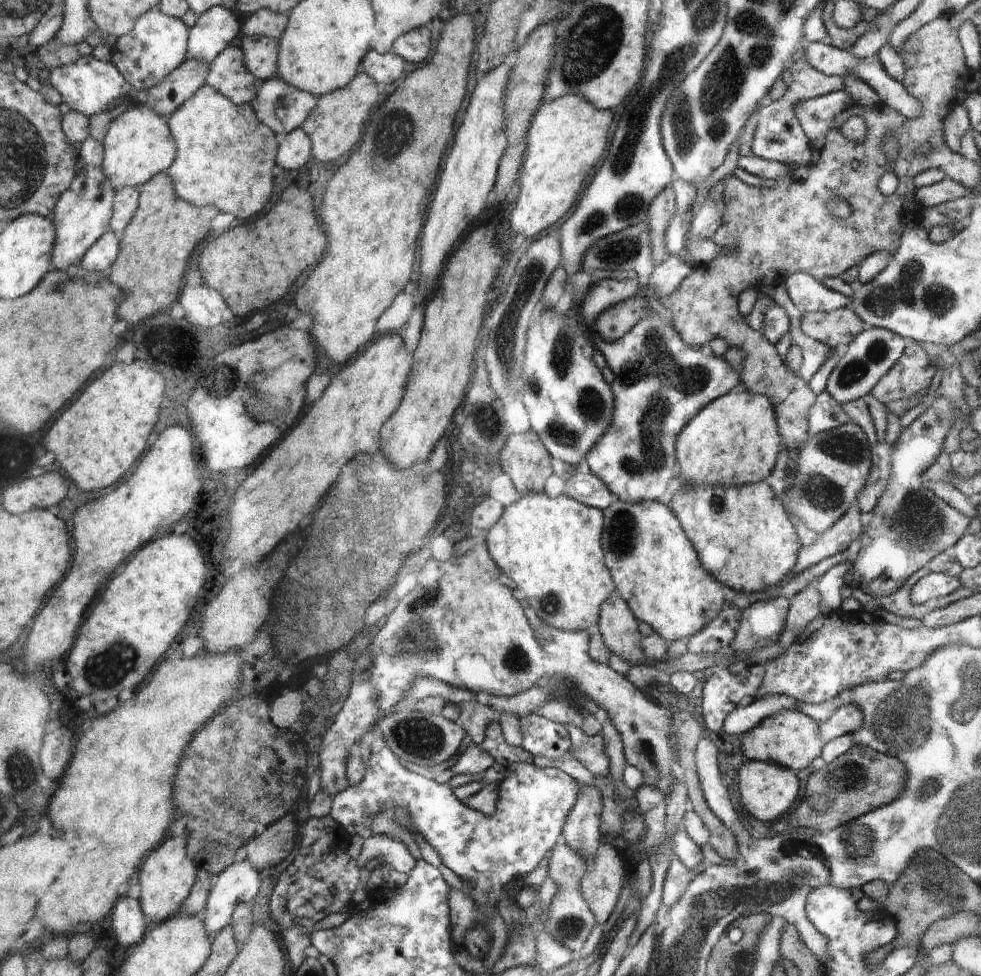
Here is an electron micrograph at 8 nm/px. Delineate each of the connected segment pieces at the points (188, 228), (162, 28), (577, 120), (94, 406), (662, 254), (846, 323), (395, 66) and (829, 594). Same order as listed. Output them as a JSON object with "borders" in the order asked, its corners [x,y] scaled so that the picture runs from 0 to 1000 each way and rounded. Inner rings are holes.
{"borders":[[[[159,178],[154,185],[144,190],[143,215],[139,215],[139,227],[130,232],[126,244],[122,244],[122,264],[114,273],[114,289],[124,297],[130,297],[130,305],[122,311],[122,326],[137,332],[163,318],[171,318],[177,307],[181,307],[188,295],[188,279],[192,260],[198,256],[212,234],[214,225],[222,221],[220,211],[200,213],[183,205],[177,197],[177,189],[171,178]],[[157,287],[157,289],[155,289]]],[[[160,7],[151,10],[138,24],[134,34],[122,37],[114,48],[113,66],[126,78],[135,90],[150,92],[168,83],[180,70],[191,63],[192,27]]],[[[586,96],[577,97],[562,103],[557,102],[556,107],[550,109],[549,117],[545,118],[545,125],[541,126],[541,132],[538,133],[537,157],[534,158],[533,170],[529,176],[529,182],[527,183],[528,189],[523,202],[525,207],[524,214],[521,215],[519,225],[520,232],[522,232],[524,238],[532,240],[535,244],[538,244],[538,242],[546,242],[546,240],[555,238],[559,232],[563,232],[567,225],[571,225],[571,223],[585,211],[589,199],[593,199],[593,195],[595,195],[595,182],[601,178],[601,172],[606,172],[608,168],[614,166],[614,160],[616,160],[618,152],[621,152],[620,133],[622,133],[622,127],[624,127],[624,123],[626,123],[624,117],[625,116],[622,113],[612,113],[610,110],[603,109],[603,106],[599,105],[598,100],[593,100],[593,98]]],[[[139,369],[135,373],[118,373],[114,379],[104,383],[98,391],[94,391],[88,398],[86,406],[80,408],[63,424],[63,428],[49,443],[47,457],[49,461],[55,461],[59,465],[59,473],[77,492],[82,502],[96,504],[96,502],[110,500],[118,496],[128,486],[128,482],[143,469],[143,465],[149,461],[149,451],[153,449],[153,443],[161,430],[165,402],[167,402],[167,387],[161,381],[157,381],[147,369]]],[[[681,191],[664,207],[661,215],[659,226],[664,230],[666,237],[667,268],[673,270],[683,263],[677,252],[677,240],[689,218],[688,196]]],[[[864,315],[856,316],[855,318],[850,318],[846,321],[828,320],[820,322],[815,332],[818,333],[820,343],[842,351],[844,355],[848,355],[848,357],[851,358],[856,355],[856,352],[866,353],[869,346],[871,346],[873,342],[877,342],[877,340],[881,339],[881,332],[879,332],[879,328],[877,328],[877,326]]],[[[375,51],[370,60],[370,70],[370,75],[376,80],[382,81],[385,85],[398,86],[412,76],[414,63],[400,53],[384,55],[381,51]]],[[[858,576],[844,584],[834,598],[834,605],[838,609],[838,625],[840,628],[852,627],[857,623],[860,627],[875,627],[877,618],[867,610],[859,610],[858,600],[861,600],[860,590],[864,587],[870,576]]]]}

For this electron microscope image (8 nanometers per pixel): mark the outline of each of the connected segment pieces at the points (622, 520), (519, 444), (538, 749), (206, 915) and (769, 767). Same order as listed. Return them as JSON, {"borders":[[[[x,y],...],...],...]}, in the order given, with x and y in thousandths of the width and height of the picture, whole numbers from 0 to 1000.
{"borders":[[[[628,511],[620,520],[616,520],[615,540],[615,568],[627,606],[638,615],[647,633],[661,639],[674,654],[681,658],[700,656],[705,650],[714,649],[718,641],[729,636],[736,628],[740,612],[736,611],[736,600],[726,594],[726,590],[717,581],[695,537],[681,518],[664,511],[648,515]]],[[[542,440],[518,449],[510,463],[510,475],[530,506],[542,502],[552,505],[557,490],[563,488],[563,469]]],[[[537,733],[529,737],[530,764],[541,775],[569,779],[582,766],[578,745],[552,734]]],[[[253,881],[238,884],[234,890],[228,891],[220,898],[212,916],[209,932],[205,938],[212,957],[217,960],[224,953],[229,952],[239,940],[241,928],[257,924],[264,917],[266,910],[267,897]]],[[[759,779],[753,793],[752,807],[756,825],[775,842],[781,843],[793,836],[799,836],[813,816],[813,797],[801,786],[790,782]]]]}

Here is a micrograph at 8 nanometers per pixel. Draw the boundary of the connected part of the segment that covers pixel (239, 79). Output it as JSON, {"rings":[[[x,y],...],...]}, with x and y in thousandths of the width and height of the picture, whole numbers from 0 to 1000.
{"rings":[[[230,47],[212,70],[210,87],[230,97],[241,109],[260,103],[263,86],[259,77],[251,70],[251,63],[245,47]]]}

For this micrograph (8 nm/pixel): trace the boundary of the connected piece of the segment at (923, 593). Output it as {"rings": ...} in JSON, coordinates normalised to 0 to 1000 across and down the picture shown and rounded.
{"rings":[[[948,586],[930,600],[927,613],[930,619],[943,619],[950,613],[960,613],[975,607],[980,599],[981,596],[978,592]]]}

